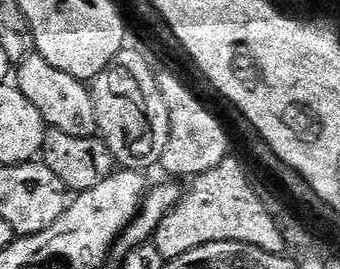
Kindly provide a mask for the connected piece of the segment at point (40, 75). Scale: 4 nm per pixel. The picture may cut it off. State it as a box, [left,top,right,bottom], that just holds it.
[16,52,98,138]

